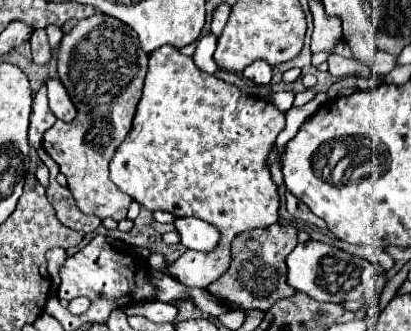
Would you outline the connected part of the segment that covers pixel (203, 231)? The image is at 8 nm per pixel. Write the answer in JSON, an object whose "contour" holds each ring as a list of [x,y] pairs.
{"contour":[[[177,218],[175,228],[181,234],[181,244],[189,250],[211,252],[221,242],[221,232],[201,218]]]}

